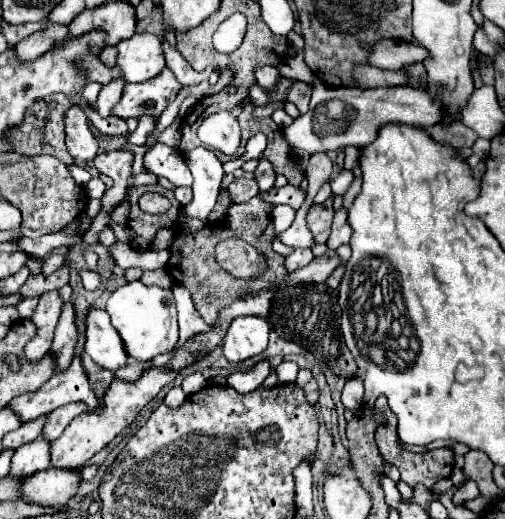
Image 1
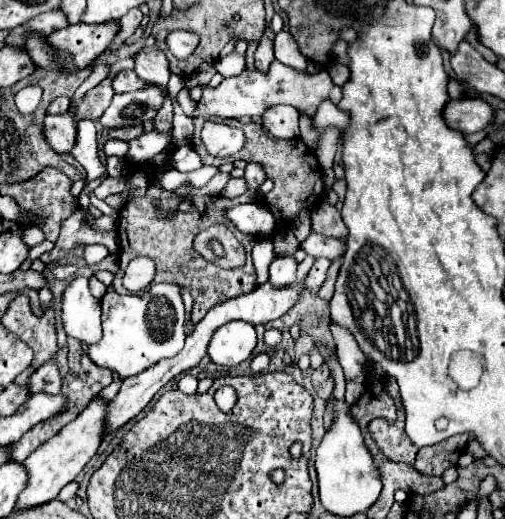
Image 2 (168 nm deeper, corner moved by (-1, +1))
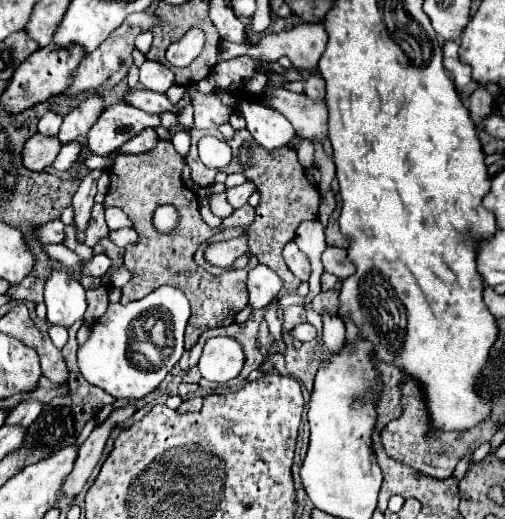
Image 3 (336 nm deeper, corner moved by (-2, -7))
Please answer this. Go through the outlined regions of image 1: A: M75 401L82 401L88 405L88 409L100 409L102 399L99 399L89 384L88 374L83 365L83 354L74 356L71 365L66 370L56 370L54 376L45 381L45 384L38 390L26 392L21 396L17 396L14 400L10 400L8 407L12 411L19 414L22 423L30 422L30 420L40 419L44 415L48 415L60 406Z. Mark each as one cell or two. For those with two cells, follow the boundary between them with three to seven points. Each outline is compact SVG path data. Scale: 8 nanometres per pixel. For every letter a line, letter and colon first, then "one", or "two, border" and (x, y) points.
A: one

